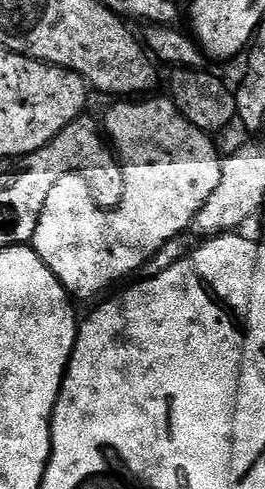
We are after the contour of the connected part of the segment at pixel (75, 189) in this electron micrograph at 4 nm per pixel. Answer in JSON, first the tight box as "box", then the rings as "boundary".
{"box":[31,98,223,301],"boundary":[[[153,98],[114,103],[117,105],[103,119],[104,135],[111,141],[125,175],[123,202],[119,202],[117,208],[102,210],[89,192],[88,179],[76,172],[59,178],[59,182],[51,186],[51,194],[47,194],[47,202],[43,202],[31,246],[37,251],[39,258],[43,258],[51,274],[59,278],[70,297],[78,301],[89,300],[97,295],[100,297],[110,291],[108,288],[112,284],[125,279],[128,281],[132,272],[140,273],[141,267],[156,252],[163,250],[163,246],[167,246],[171,238],[182,235],[192,225],[195,214],[203,210],[203,202],[207,202],[207,198],[211,198],[211,193],[215,191],[215,186],[219,186],[223,157],[218,152],[214,137],[187,122],[187,118],[183,118],[172,100],[149,99]]]}

